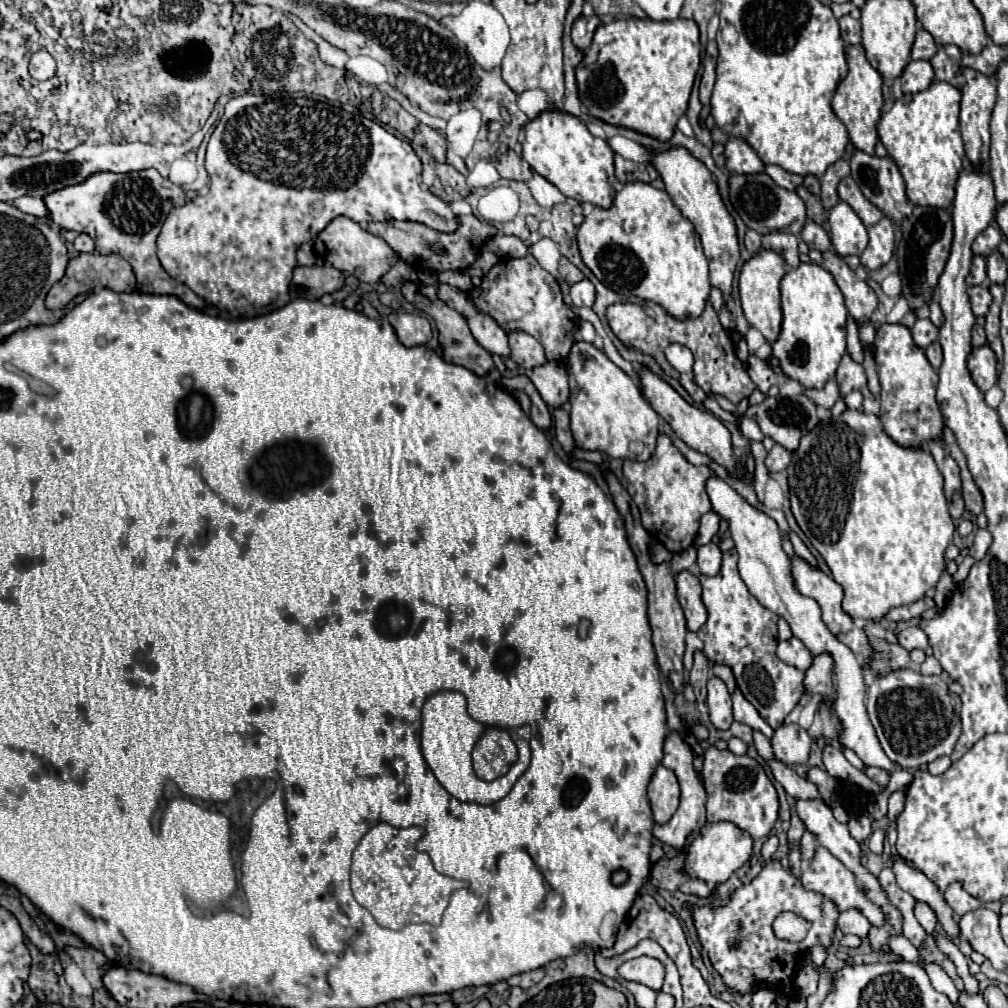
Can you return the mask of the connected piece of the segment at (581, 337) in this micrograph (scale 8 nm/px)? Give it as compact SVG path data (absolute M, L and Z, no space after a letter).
M580 321L574 331L575 341L586 341L592 343L596 337L594 326L588 321Z

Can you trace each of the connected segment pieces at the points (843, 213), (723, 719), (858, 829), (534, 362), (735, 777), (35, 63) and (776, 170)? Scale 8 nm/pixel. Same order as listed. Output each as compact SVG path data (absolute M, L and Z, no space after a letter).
M840 201L828 215L830 223L830 239L832 247L840 257L860 255L868 245L868 233L860 217L852 211L852 207Z
M710 677L706 705L710 707L712 725L718 729L728 729L732 723L732 699L730 699L728 687L722 679Z
M864 813L852 817L852 819L848 821L848 831L850 831L850 835L852 835L858 843L866 841L866 839L872 835L872 821L870 821L870 817L864 815Z
M514 331L508 335L508 339L510 339L510 351L512 351L510 359L516 361L522 369L530 371L530 369L546 363L544 349L532 335Z
M708 747L704 751L702 777L708 793L708 823L730 821L738 829L748 831L752 839L764 839L770 835L778 817L778 795L758 761L748 755L738 757L728 749L720 751L718 747Z
M36 51L30 59L30 75L38 81L50 79L56 73L56 61L48 51Z
M766 165L766 173L772 177L772 181L788 191L794 191L800 183L802 183L802 177L800 175L794 175L794 173L788 173L784 171L782 167L778 165Z

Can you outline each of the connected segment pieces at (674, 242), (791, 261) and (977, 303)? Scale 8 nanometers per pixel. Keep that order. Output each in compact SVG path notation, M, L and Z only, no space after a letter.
M648 183L624 185L616 193L616 201L610 209L594 207L586 215L584 223L578 227L578 247L586 267L616 293L628 293L644 301L658 303L678 321L702 315L712 289L708 281L708 259L702 253L702 245L698 235L694 233L692 223L682 217L680 209L672 203L666 191L654 189Z
M774 231L774 233L768 233L762 237L762 245L766 249L772 249L776 253L780 253L784 257L784 261L788 263L788 267L796 269L800 265L800 259L798 259L798 237L792 235L792 233L786 233L786 231Z
M968 287L968 297L970 298L970 307L974 315L986 315L988 307L992 303L992 295L986 287Z

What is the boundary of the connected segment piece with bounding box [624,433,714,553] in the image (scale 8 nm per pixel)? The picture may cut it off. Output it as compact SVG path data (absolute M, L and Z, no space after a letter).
M662 435L658 437L658 445L654 455L644 461L624 461L624 477L626 477L626 491L634 499L640 509L644 529L662 543L670 553L684 551L696 537L700 517L708 513L710 499L704 489L704 481L714 475L706 465L692 465L688 463L680 451L672 445L672 439Z

